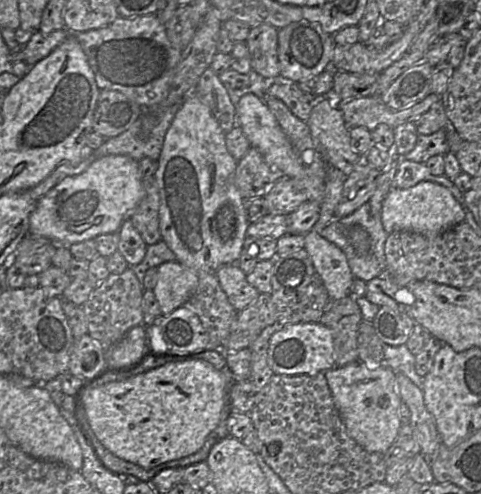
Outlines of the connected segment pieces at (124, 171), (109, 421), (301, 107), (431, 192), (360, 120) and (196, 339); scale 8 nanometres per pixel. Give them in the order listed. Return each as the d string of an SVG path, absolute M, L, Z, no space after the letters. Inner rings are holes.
M107 155L97 158L82 173L69 176L58 183L46 195L37 200L36 208L30 215L29 232L48 238L59 245L71 245L97 236L118 232L121 224L144 197L142 173L138 161L128 155Z
M191 358L170 361L160 367L151 369L147 372L138 374L125 380L110 381L100 385L97 384L98 382L91 384L82 392L81 403L86 413L88 427L90 427L96 438L109 452L111 452L119 459L137 464L145 469L152 469L164 463L173 460L179 460L194 454L203 447L209 434L213 432L221 422L221 417L224 409L225 382L225 373L223 371L217 370L210 362L206 360Z
M281 76L273 79L275 83L268 88L267 94L281 100L300 120L307 122L311 113L311 95L299 89L298 84Z
M431 181L420 182L408 189L391 189L383 201L380 216L388 234L409 231L430 239L465 221L465 212L452 193Z
M430 94L412 106L393 110L383 104L380 96L372 95L353 100L341 100L338 109L347 129L361 126L371 132L379 124L386 124L394 129L405 123L414 123L440 100L440 96Z
M186 305L168 315L158 316L153 323L160 328L172 355L201 353L208 348L209 335L198 316Z

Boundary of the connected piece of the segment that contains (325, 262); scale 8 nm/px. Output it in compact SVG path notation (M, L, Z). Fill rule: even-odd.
M316 231L304 236L304 249L327 290L330 300L340 300L351 294L353 275L345 254Z

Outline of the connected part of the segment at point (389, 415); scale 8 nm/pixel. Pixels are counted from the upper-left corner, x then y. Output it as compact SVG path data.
M357 361L325 371L335 407L348 436L367 452L385 453L398 436L401 398L396 375L386 365L367 365Z

